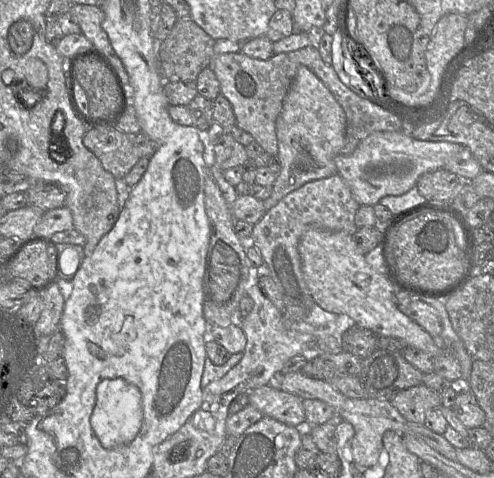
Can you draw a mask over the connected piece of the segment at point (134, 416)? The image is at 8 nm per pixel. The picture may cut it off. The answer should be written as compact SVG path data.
M123 378L104 379L98 383L90 425L103 448L114 449L130 443L140 430L142 418L141 393L135 385Z

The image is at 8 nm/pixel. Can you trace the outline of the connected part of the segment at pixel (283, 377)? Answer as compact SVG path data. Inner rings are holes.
M302 372L280 373L274 375L270 386L295 394L302 399L321 400L335 410L340 409L347 397L337 391L329 381L314 379Z

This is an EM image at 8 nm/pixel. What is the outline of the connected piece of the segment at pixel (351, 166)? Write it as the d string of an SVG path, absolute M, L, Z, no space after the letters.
M406 129L402 131L379 131L373 132L363 139L351 154L338 154L335 157L335 164L337 174L345 180L359 205L374 206L385 196L399 196L416 187L416 182L421 175L444 168L447 160L463 148L468 147L447 141L417 140L411 137Z

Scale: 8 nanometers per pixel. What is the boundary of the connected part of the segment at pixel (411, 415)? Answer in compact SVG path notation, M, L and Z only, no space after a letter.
M420 384L397 393L390 403L408 421L424 424L427 412L441 407L441 394Z

